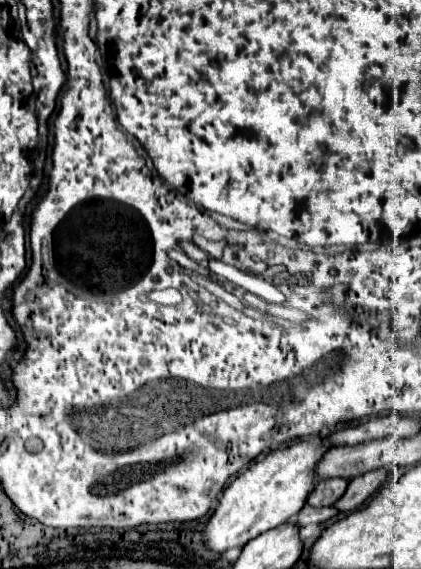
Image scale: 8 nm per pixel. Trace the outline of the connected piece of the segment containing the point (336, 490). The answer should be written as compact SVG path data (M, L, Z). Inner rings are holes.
M327 478L319 480L313 494L309 496L307 504L311 506L333 506L347 490L347 480L345 478Z

